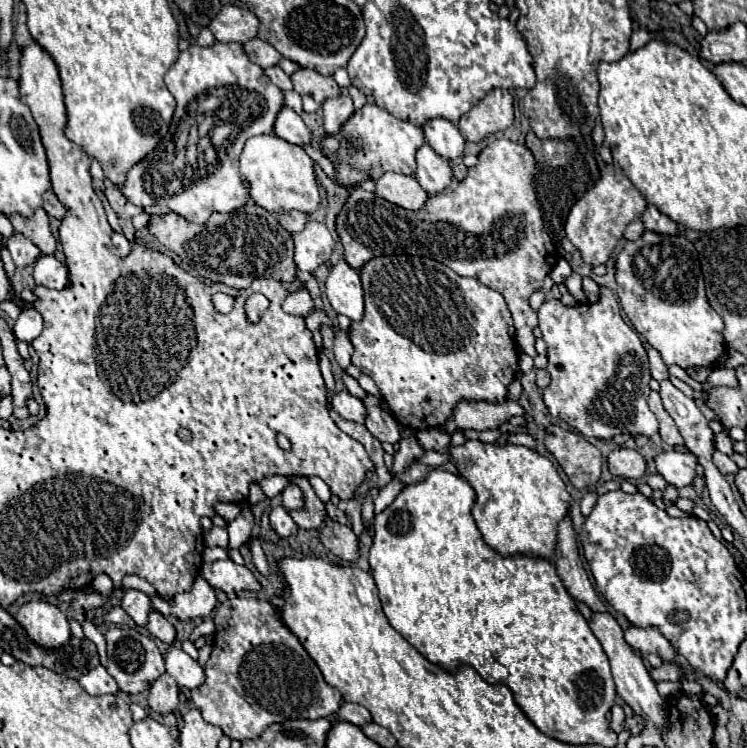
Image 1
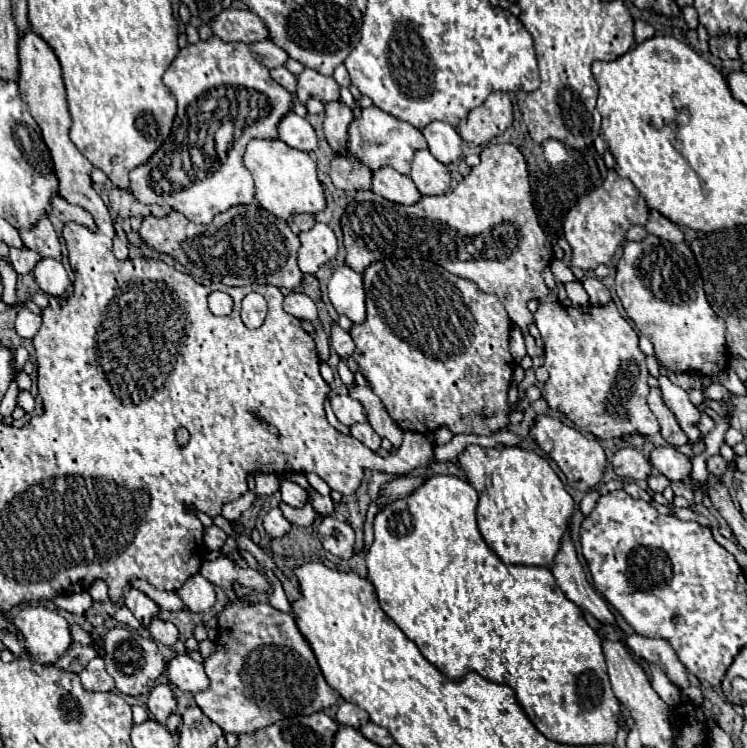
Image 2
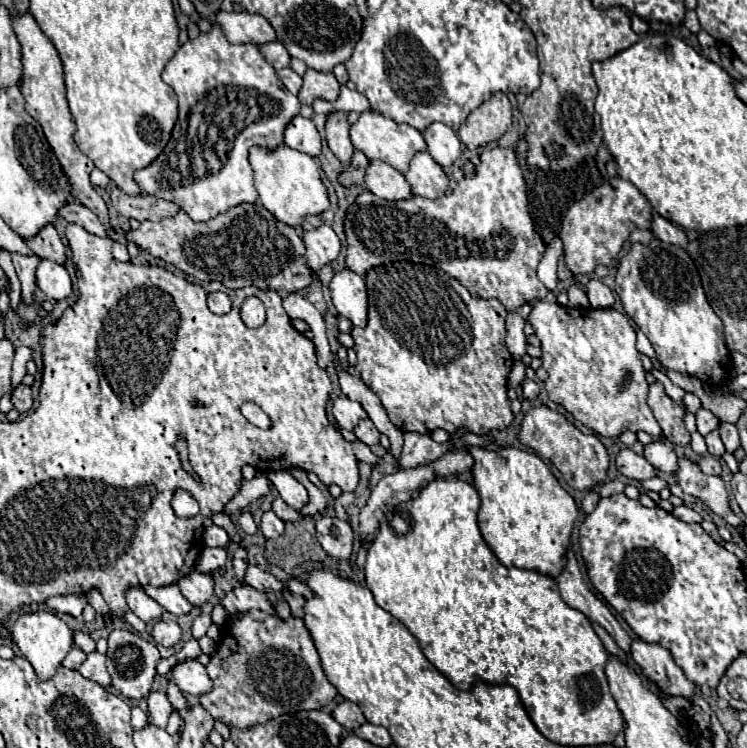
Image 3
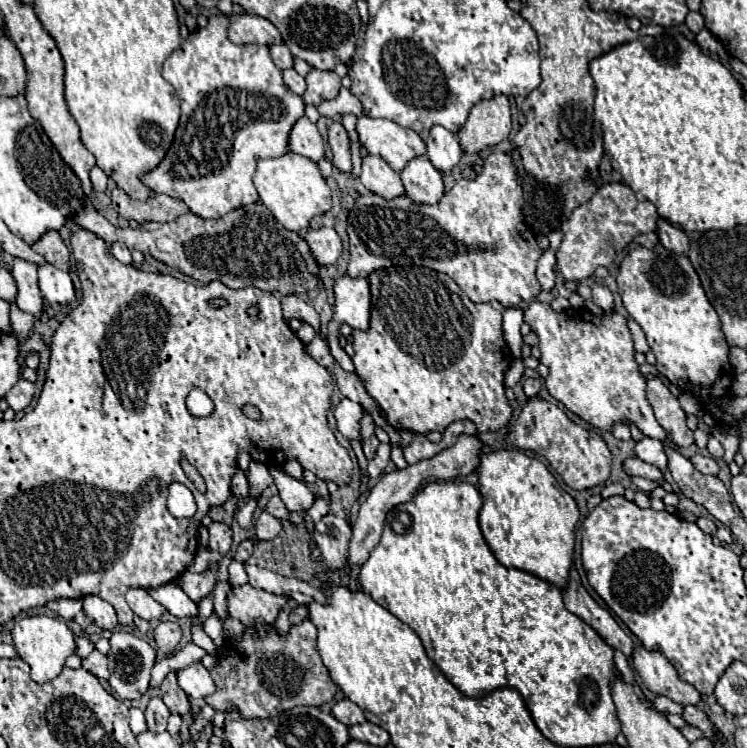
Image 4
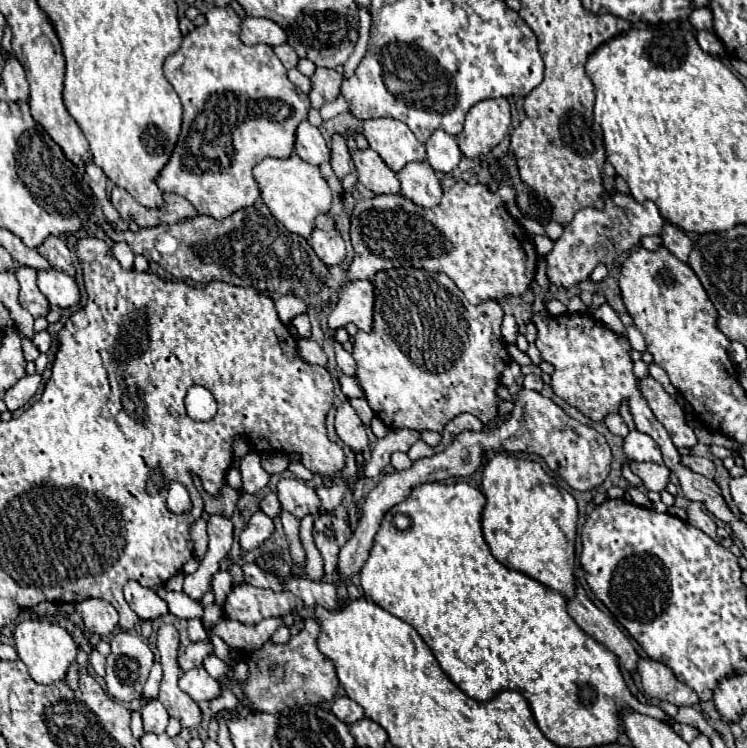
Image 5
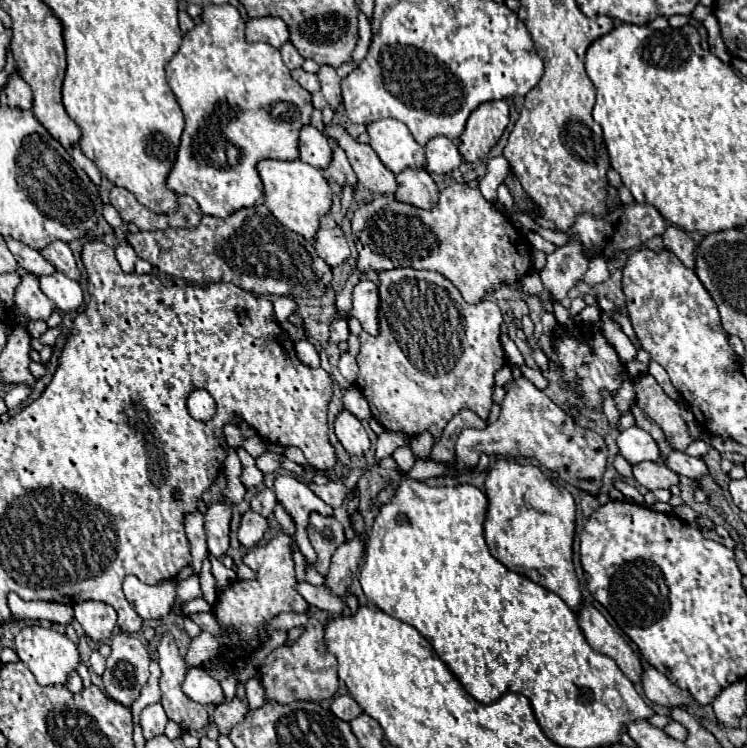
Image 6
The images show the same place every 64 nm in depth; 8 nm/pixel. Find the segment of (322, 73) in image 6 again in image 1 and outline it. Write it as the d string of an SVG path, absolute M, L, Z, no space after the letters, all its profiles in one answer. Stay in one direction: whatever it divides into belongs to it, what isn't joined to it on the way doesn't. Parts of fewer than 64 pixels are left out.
M300 68L290 78L292 78L292 84L294 84L294 90L300 96L310 94L318 104L322 104L326 98L334 98L334 96L340 94L340 88L334 82L334 78L322 76L316 70Z

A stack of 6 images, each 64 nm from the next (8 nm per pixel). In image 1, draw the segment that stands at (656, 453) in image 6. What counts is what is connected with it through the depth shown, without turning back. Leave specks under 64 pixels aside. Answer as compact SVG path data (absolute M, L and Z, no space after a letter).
M666 450L656 456L656 470L668 484L676 488L692 486L696 478L696 456L690 452Z

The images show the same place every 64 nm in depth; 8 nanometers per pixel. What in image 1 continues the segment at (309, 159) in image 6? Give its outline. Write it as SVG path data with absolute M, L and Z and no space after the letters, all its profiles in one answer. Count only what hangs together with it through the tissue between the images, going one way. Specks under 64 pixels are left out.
M284 106L274 122L274 134L280 136L282 140L290 142L290 144L298 144L304 146L310 142L310 132L306 128L306 124L302 122L302 118L288 106Z

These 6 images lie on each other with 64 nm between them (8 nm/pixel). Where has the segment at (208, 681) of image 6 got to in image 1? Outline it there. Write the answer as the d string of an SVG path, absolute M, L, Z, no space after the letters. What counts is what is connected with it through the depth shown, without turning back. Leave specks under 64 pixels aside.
M170 646L164 654L164 662L166 662L166 672L176 680L180 688L192 690L204 682L204 670L182 648Z

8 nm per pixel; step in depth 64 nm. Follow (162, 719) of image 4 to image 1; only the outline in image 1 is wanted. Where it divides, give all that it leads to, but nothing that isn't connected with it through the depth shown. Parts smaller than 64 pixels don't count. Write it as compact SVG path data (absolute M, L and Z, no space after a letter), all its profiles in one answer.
M162 674L160 678L156 678L150 686L150 696L148 696L148 704L154 712L176 712L180 702L180 688L178 684L172 680L172 676Z

